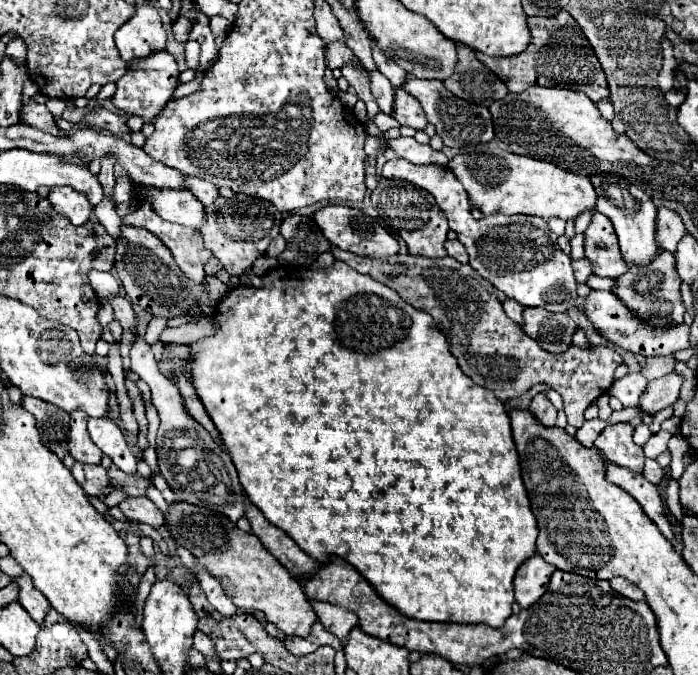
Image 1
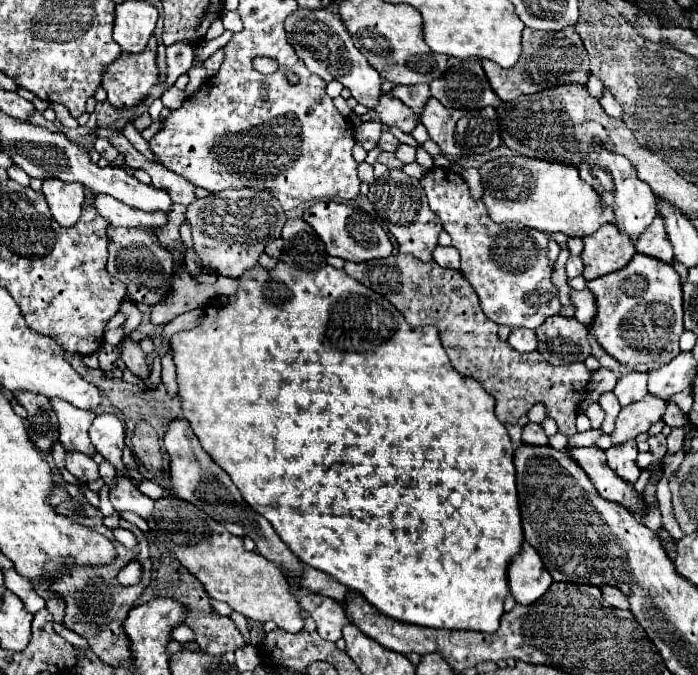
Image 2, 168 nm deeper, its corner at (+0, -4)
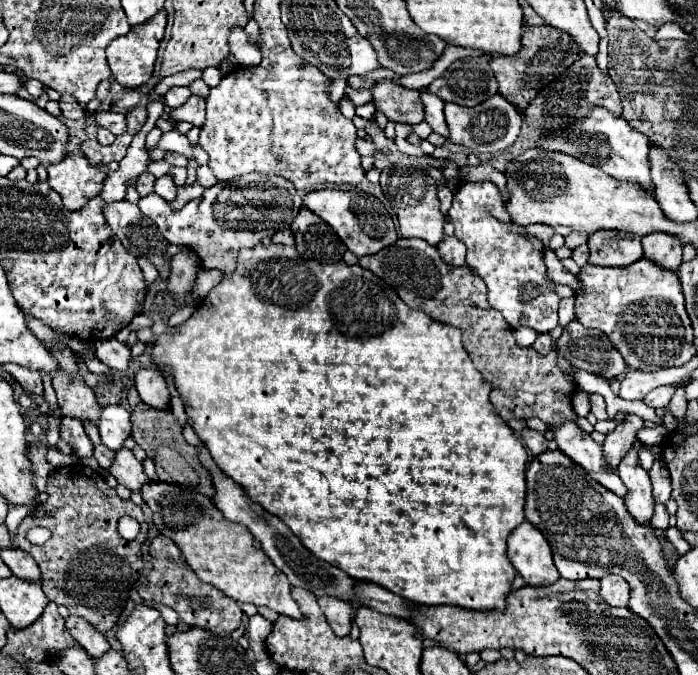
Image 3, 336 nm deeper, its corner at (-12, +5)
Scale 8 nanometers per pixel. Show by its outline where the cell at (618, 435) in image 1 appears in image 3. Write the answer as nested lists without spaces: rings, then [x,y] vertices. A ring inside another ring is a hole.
[[[632,448],[620,462],[618,466],[618,476],[628,488],[626,494],[626,506],[628,512],[640,522],[640,524],[650,524],[652,512],[654,512],[654,498],[652,498],[652,486],[650,486],[650,476],[648,472],[640,466],[638,460],[638,450]]]

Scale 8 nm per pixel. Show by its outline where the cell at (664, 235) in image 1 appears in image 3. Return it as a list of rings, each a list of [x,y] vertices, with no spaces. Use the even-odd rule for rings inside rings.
[[[652,232],[642,238],[644,256],[650,260],[658,260],[660,266],[676,270],[682,262],[682,242],[674,234],[666,232]]]

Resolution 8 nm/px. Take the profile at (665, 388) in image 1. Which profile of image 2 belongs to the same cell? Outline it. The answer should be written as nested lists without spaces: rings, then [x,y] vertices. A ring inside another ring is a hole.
[[[646,395],[642,401],[622,407],[616,427],[612,431],[612,445],[624,445],[624,441],[636,439],[636,435],[646,433],[652,423],[662,419],[666,411],[666,401]]]

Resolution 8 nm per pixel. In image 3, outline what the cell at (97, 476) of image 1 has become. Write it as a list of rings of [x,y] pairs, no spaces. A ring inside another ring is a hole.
[[[64,416],[62,426],[60,426],[60,438],[72,446],[78,458],[94,456],[94,444],[90,442],[88,434],[84,432],[84,426],[78,420],[68,420],[68,416]]]

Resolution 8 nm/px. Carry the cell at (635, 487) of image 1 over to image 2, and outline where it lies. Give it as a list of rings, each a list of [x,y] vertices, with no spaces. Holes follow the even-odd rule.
[[[598,447],[568,449],[568,455],[588,473],[596,491],[614,503],[624,503],[624,507],[642,507],[634,485],[620,479],[604,461],[604,451]]]

